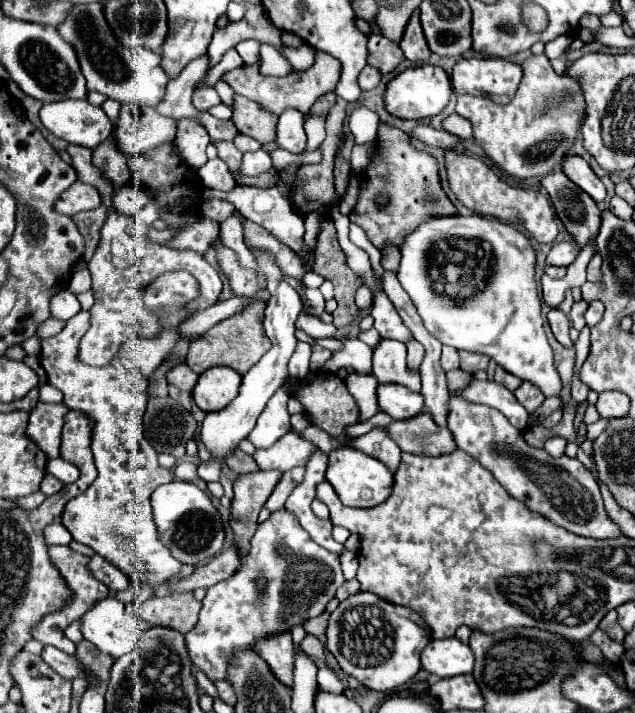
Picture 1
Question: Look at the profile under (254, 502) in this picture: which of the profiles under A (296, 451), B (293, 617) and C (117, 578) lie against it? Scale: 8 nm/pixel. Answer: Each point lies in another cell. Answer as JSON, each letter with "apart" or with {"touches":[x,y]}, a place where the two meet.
{"A":{"touches":[271,469]},"B":{"touches":[250,542]},"C":"apart"}

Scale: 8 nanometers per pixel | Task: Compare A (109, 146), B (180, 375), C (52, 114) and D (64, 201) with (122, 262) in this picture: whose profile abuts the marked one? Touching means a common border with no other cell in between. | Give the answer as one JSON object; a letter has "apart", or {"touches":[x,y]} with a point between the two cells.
{"A":{"touches":[102,170]},"B":"apart","C":{"touches":[80,145]},"D":{"touches":[92,186]}}

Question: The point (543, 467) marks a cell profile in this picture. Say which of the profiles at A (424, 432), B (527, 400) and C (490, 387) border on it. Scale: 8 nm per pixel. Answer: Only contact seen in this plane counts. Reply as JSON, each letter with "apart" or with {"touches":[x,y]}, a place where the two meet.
{"A":{"touches":[452,438]},"B":"apart","C":{"touches":[492,408]}}

